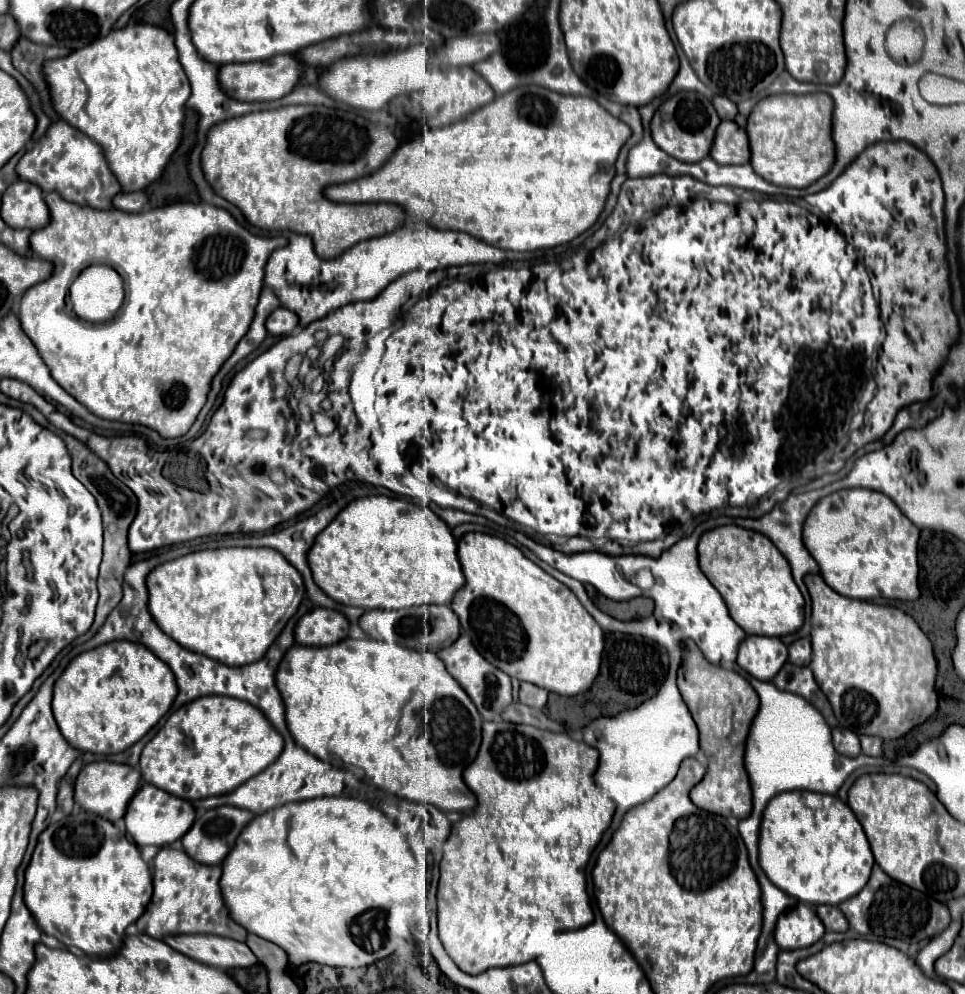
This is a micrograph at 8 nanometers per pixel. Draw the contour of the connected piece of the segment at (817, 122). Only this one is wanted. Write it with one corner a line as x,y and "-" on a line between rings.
827,93
809,95
771,95
761,99
747,117
747,137
751,149
751,167
765,181
779,187
807,187
833,165
831,141
833,101

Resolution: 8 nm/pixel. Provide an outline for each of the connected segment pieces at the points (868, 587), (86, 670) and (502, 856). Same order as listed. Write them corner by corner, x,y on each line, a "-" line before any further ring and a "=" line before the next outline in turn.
841,489
815,503
803,523
803,545
817,561
825,583
851,599
917,599
919,529
883,493
=
113,641
103,647
85,651
77,655
63,675
55,683
53,695
53,715
55,721
67,739
67,743
79,751
89,753
121,753
135,745
151,727
159,723
159,719
169,711
173,699
177,695
175,675
169,671
157,655
153,655
145,645
131,641
=
505,721
483,723
477,759
463,771
465,785
477,795
477,807
453,823
439,861
437,929
461,971
477,975
491,967
533,961
557,931
581,929
593,921
583,867
615,813
615,803
593,783
597,761
597,749
565,733

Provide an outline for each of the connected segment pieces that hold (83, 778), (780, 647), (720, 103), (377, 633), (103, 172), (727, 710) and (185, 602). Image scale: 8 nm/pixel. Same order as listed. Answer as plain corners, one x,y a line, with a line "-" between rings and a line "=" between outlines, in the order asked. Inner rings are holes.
111,761
89,763
81,769
81,773
75,781
75,803
81,805
83,809
87,809
95,815
103,815
105,819
115,823
125,815
129,799
139,789
139,779
141,779
141,773
129,765
119,765
119,763
111,763
=
745,637
739,645
737,665
749,675
771,681
787,661
787,647
777,637
=
715,95
715,97
713,97
713,107
715,107
717,115
721,115
721,119
727,119
727,121
733,119
735,113
737,113
735,103
729,101
727,97
719,97
719,95
=
419,605
399,611
365,611
359,619
359,625
371,639
383,639
387,643
397,643
405,647
419,645
425,649
441,649
451,645
459,637
459,619
447,605
=
65,121
49,125
49,129
35,143
35,147
19,159
15,171
21,181
35,183
37,187
41,187
43,193
57,191
65,201
93,207
99,211
111,209
111,199
119,193
119,183
109,171
101,147
=
693,641
683,645
683,675
677,675
677,687
687,703
693,721
699,727
699,745
707,755
707,773
697,787
689,793
693,803
709,813
743,819
751,813
751,787
743,767
745,737
751,727
751,719
759,709
759,697
753,687
735,671
723,669
705,661
-
743,743
743,745
733,745
=
221,547
183,555
147,575
149,613
181,647
225,665
249,665
265,655
297,611
305,585
297,569
273,549

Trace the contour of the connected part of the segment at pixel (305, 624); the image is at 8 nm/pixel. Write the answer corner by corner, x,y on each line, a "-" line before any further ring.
315,607
305,613
295,627
295,641
299,645
333,645
347,637
349,621
335,609

